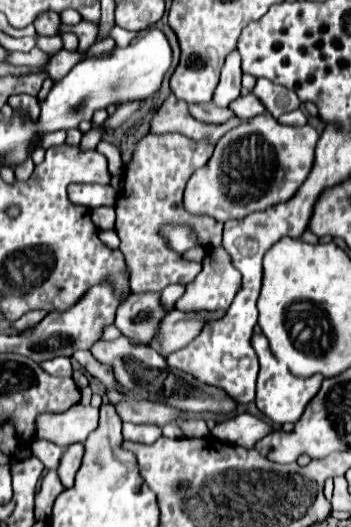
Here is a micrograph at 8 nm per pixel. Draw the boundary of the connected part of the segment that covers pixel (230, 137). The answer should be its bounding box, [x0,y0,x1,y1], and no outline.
[184,111,320,221]

